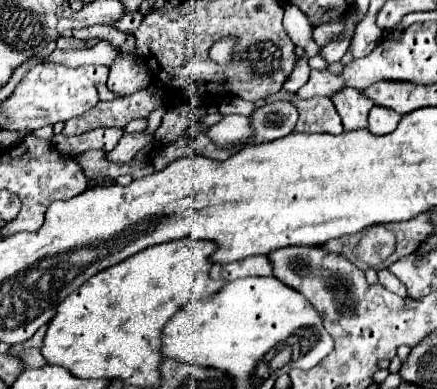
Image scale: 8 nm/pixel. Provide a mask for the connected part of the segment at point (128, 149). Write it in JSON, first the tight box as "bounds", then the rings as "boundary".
{"bounds":[106,130,154,162],"boundary":[[[144,130],[142,132],[132,132],[132,134],[124,134],[120,138],[120,142],[116,144],[114,150],[110,150],[106,156],[114,162],[130,162],[144,146],[152,144],[154,142],[154,134],[146,134]]]}

